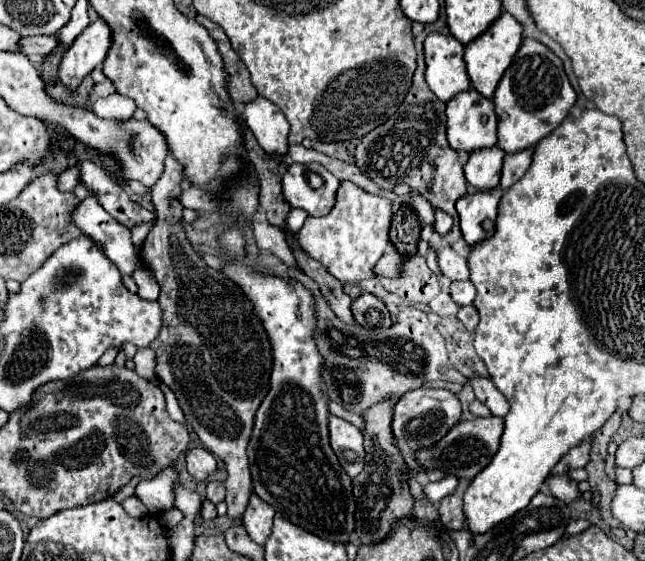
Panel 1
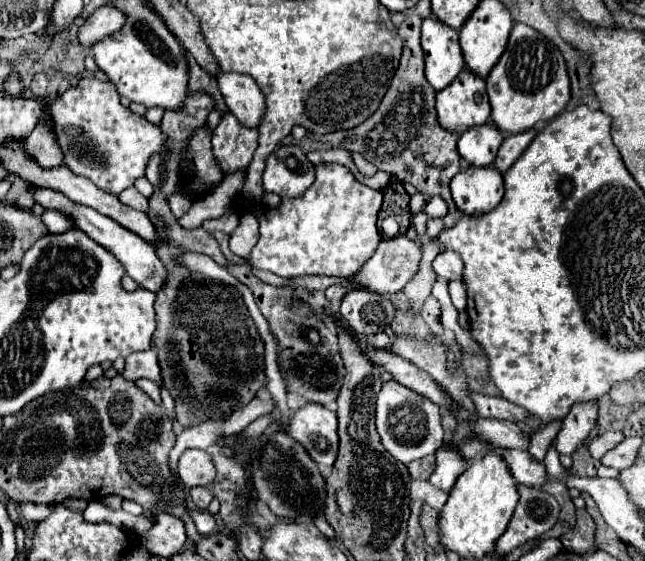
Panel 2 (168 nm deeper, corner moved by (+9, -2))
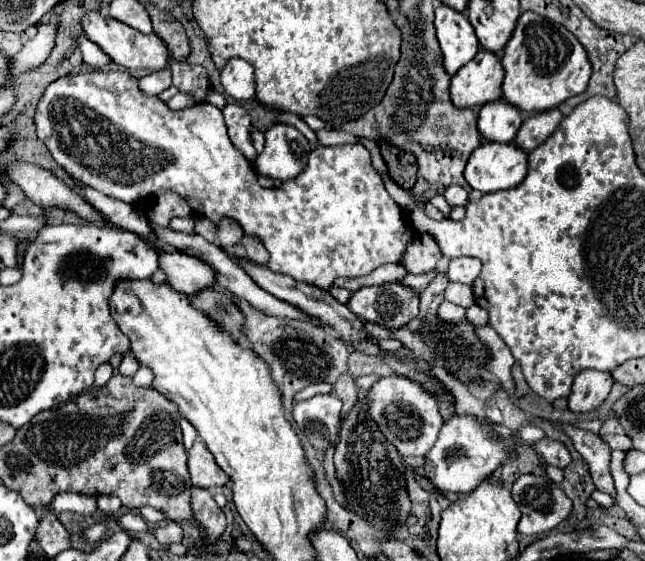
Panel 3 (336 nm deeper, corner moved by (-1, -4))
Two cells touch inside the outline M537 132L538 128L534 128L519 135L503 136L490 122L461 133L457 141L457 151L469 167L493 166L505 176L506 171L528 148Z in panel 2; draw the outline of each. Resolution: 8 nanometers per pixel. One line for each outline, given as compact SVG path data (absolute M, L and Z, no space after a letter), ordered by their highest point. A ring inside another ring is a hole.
M490 122L461 133L457 141L457 151L469 167L491 167L504 139L502 132Z
M534 128L531 131L526 131L519 135L505 136L505 139L499 147L498 156L496 160L494 160L493 167L505 176L506 171L514 165L514 162L516 162L526 148L528 148L528 144L533 141L537 132L538 128Z

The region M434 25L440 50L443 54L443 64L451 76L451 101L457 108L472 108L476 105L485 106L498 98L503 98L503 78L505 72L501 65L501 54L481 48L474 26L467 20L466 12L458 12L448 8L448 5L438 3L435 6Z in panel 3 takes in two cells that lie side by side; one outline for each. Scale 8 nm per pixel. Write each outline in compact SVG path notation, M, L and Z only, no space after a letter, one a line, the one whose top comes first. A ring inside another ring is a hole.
M441 3L435 6L434 25L443 54L444 68L453 76L481 48L474 26L467 20L466 12L458 12Z
M480 48L476 56L451 76L451 101L457 108L485 106L503 98L501 54Z

